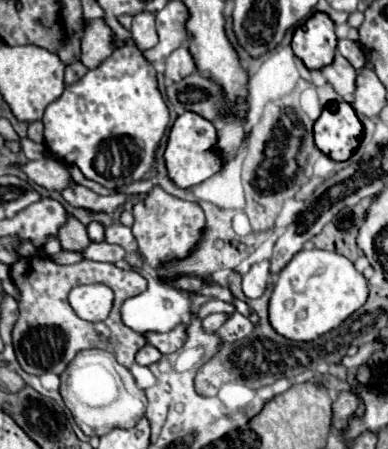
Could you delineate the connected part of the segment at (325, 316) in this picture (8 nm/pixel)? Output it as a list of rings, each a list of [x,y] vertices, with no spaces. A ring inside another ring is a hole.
[[[302,249],[278,273],[268,303],[268,319],[274,331],[294,341],[314,341],[336,329],[344,319],[358,311],[368,299],[368,281],[340,253],[322,249]]]

